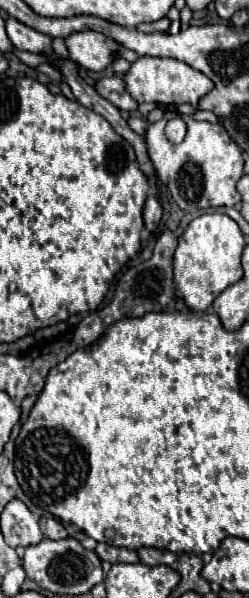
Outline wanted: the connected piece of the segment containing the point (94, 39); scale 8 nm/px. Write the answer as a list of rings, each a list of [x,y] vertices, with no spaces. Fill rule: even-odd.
[[[83,30],[65,38],[69,58],[87,70],[101,72],[111,64],[111,56],[117,52],[119,44],[101,32]]]

